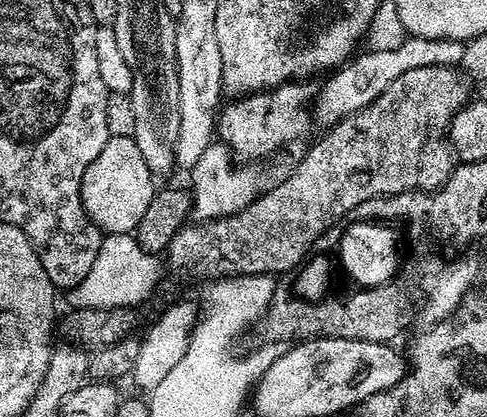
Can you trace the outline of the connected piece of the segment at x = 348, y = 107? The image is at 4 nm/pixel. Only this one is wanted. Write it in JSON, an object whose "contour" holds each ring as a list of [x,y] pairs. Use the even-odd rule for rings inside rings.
{"contour":[[[406,37],[399,49],[384,50],[383,52],[362,50],[354,54],[352,58],[341,64],[328,76],[311,107],[311,115],[314,120],[322,123],[322,128],[333,127],[343,117],[363,109],[395,81],[395,77],[403,77],[407,69],[419,69],[427,65],[439,65],[440,67],[452,67],[460,64],[463,57],[465,43],[455,39],[414,39]]]}

